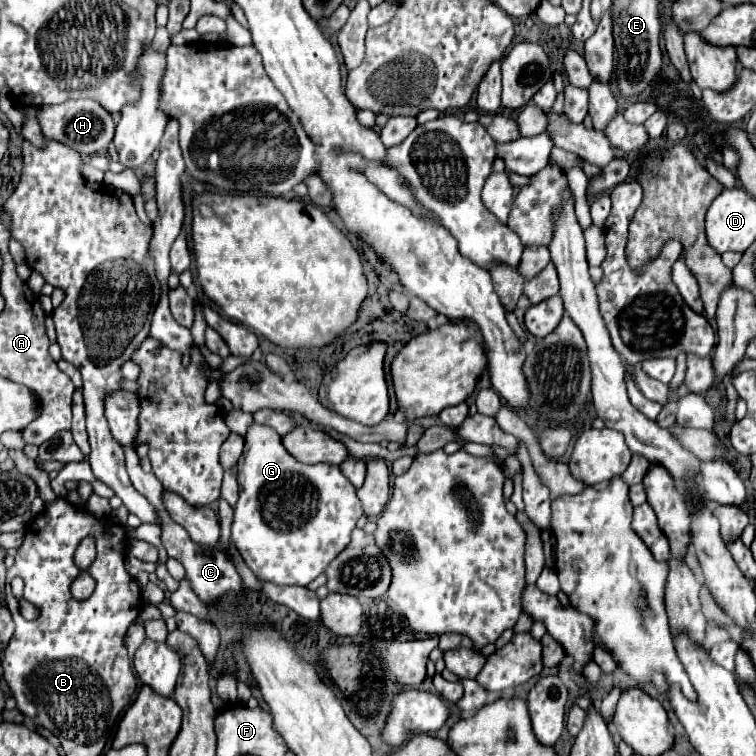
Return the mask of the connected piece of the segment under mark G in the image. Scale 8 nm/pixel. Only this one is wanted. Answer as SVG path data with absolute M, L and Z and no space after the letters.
M253 423L245 437L243 459L239 463L239 501L235 505L235 519L231 527L231 539L235 541L241 557L249 569L269 583L277 585L309 585L325 571L325 565L337 557L349 543L351 531L363 515L361 501L355 495L355 487L341 473L337 465L317 463L305 465L295 461L281 445L281 437L275 429Z

